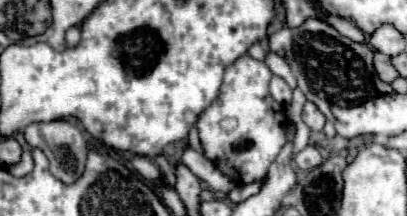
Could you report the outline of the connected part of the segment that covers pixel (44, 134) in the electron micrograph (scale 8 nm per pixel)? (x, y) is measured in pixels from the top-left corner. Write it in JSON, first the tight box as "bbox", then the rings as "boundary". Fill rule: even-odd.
{"bbox":[24,120,88,184],"boundary":[[[66,120],[30,124],[26,126],[24,136],[32,148],[40,148],[48,156],[50,172],[60,182],[74,184],[82,176],[88,142],[76,126]]]}

